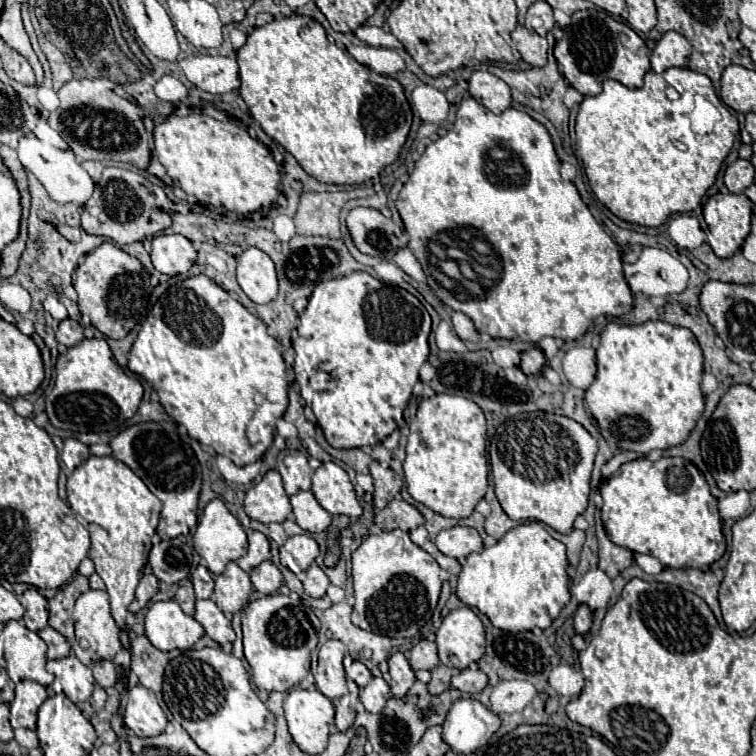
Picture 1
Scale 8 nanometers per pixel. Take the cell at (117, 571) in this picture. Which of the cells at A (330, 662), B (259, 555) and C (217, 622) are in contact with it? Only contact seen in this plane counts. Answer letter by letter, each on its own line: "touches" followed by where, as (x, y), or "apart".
A: apart
B: apart
C: apart

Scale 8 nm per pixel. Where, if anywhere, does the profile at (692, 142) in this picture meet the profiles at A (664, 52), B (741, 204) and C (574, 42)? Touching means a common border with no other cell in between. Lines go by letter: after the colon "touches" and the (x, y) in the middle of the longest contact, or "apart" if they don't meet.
A: touches (667, 68)
B: touches (699, 205)
C: touches (620, 82)

